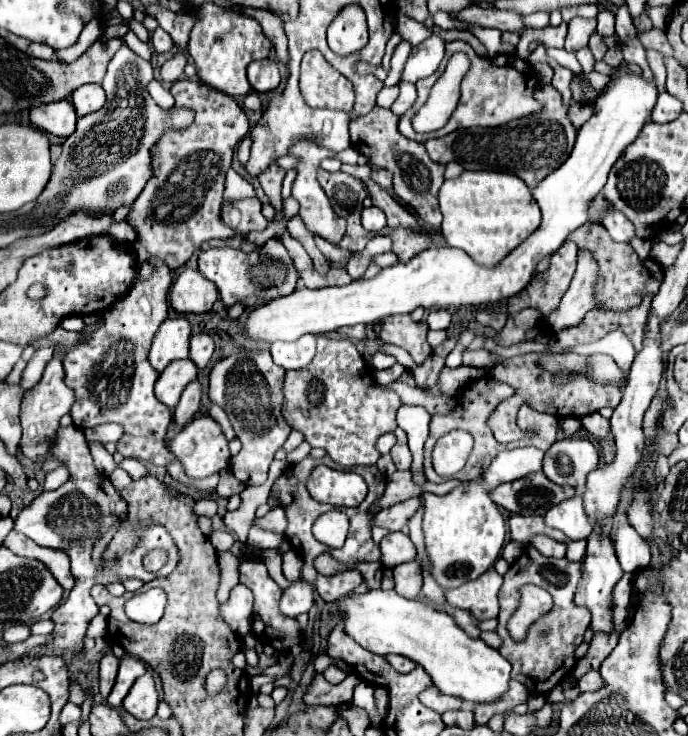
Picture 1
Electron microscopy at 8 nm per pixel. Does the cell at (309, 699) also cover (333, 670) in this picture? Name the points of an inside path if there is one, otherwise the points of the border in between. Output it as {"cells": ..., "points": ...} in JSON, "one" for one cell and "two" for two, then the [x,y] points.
{"cells":"two","points":[[322,674],[324,676],[324,679],[329,684],[340,684],[342,681],[344,681],[344,679],[346,679],[347,674]]}

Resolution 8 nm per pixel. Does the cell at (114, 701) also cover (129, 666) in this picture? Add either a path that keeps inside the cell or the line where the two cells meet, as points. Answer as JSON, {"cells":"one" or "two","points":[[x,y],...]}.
{"cells":"one","points":[[125,687]]}

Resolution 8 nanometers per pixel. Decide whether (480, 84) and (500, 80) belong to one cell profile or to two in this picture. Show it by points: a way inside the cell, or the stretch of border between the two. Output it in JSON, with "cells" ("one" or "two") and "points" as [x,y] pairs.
{"cells":"one","points":[[500,79]]}

